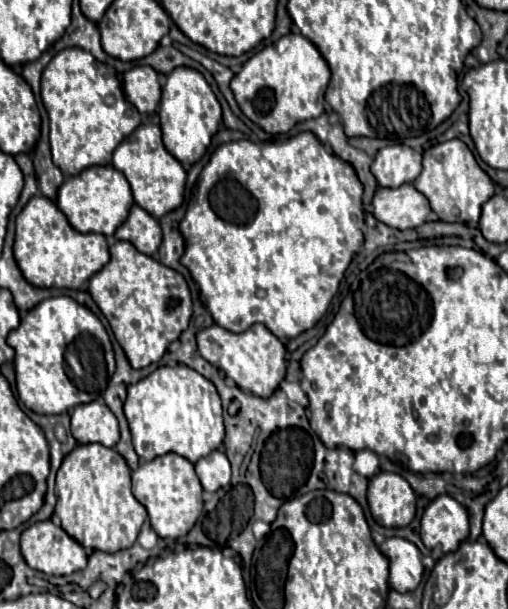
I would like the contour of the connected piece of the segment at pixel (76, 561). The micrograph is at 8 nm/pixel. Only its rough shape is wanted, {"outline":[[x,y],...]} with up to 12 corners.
{"outline":[[38,521],[22,531],[32,569],[70,575],[86,567],[84,547],[66,531]]}

